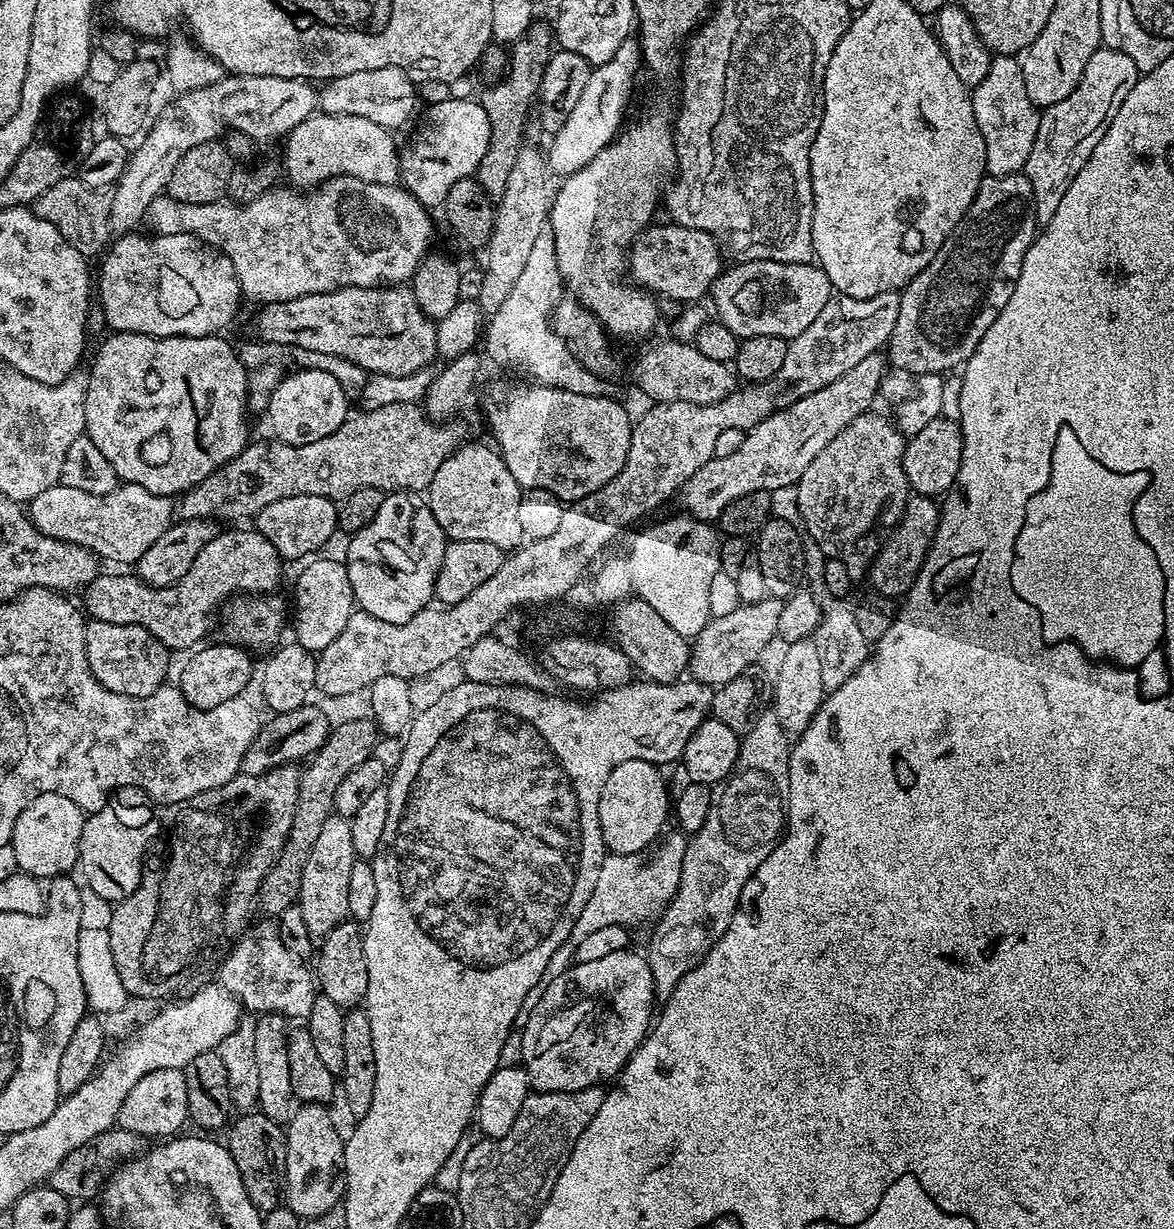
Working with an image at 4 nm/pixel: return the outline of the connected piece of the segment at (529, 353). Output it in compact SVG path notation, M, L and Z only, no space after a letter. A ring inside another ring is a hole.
M545 230L541 236L535 239L534 248L527 256L526 266L523 267L522 274L519 275L518 282L514 285L514 290L502 303L498 312L494 313L487 321L486 331L482 336L482 348L496 364L502 364L510 368L522 368L537 384L545 384L547 388L561 388L570 394L586 394L587 396L605 395L604 380L589 370L578 358L567 340L562 339L553 327L553 312L556 304L565 295L566 281L560 275L558 262L556 261L556 251L554 250L554 234L551 230Z

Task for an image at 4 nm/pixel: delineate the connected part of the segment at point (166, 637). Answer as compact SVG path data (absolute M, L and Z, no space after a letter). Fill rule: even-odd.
M224 530L217 531L215 540L206 542L202 550L198 550L198 558L194 558L194 566L186 570L186 574L176 584L171 584L165 588L151 588L148 583L141 580L135 574L129 576L119 576L112 572L109 576L97 574L88 587L83 589L84 604L82 608L92 620L101 620L102 622L114 622L118 626L142 626L154 634L169 648L188 648L192 650L201 643L200 640L208 631L213 631L214 617L223 609L224 605L237 594L272 594L277 591L280 584L280 564L282 558L266 538L255 530L249 532L228 532ZM228 543L228 548L222 545Z

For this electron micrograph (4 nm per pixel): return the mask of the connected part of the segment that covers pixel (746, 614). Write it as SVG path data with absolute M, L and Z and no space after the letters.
M765 598L757 604L745 604L735 608L723 618L711 618L705 628L691 641L691 656L687 671L691 679L702 686L719 686L738 678L738 674L749 671L752 664L768 648L771 640L777 639L778 618L782 615L784 600Z

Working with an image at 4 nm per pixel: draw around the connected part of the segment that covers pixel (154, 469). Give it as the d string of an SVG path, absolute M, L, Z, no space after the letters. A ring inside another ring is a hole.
M113 331L100 344L96 357L92 360L92 369L86 372L88 389L86 390L86 422L85 433L102 450L102 458L114 466L117 477L123 483L137 484L150 494L159 496L179 497L189 492L198 482L210 478L214 470L218 470L226 462L230 462L250 442L248 436L248 420L244 417L248 403L248 377L250 372L244 368L237 356L237 349L223 340L223 335L213 334L210 336L147 336L141 332L118 332Z

